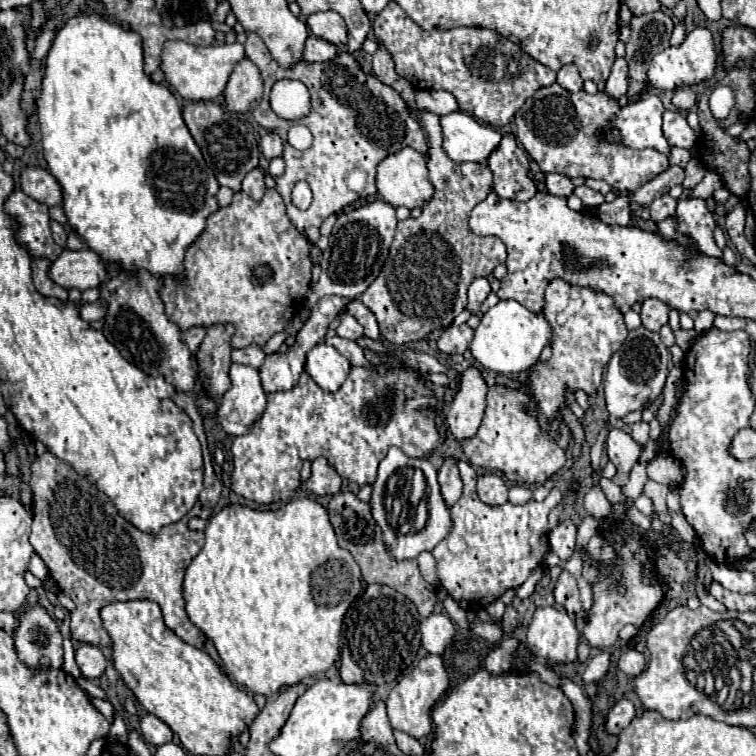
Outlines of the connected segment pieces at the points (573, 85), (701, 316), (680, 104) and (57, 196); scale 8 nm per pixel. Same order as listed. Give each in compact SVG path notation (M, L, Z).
M573 63L563 65L563 67L557 71L557 83L559 83L563 89L571 91L571 93L583 89L583 79L581 79L581 75L579 75L579 71L577 71L577 67L575 67Z
M701 311L695 315L695 331L701 335L701 333L707 333L711 327L713 327L713 319L715 319L715 313L709 313L709 311Z
M675 91L673 95L673 105L679 111L689 111L695 105L695 93L693 91Z
M25 167L25 171L21 173L21 189L29 197L33 197L49 207L63 205L63 191L61 191L59 181L45 169Z

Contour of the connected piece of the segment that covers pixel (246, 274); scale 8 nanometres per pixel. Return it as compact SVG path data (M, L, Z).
M269 189L261 201L253 201L247 193L237 191L229 207L221 207L207 217L205 231L187 247L183 277L165 275L161 279L159 297L165 305L165 315L181 331L231 323L235 327L231 341L233 347L243 349L245 345L265 345L301 311L311 283L311 265L309 241L289 221L281 195L275 189Z

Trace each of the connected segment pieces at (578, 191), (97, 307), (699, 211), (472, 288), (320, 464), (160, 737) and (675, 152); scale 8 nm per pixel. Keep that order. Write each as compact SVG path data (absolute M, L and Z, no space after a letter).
M585 185L575 187L575 191L573 191L573 193L583 201L583 205L585 205L585 207L599 207L601 203L605 203L605 197L603 197L599 191L593 191L593 189L585 187Z
M95 301L81 305L81 317L85 321L99 321L105 315L105 301Z
M703 199L679 201L675 219L677 219L677 231L681 235L687 235L701 253L721 257L721 249L715 245L713 239L713 229L717 227L717 223L713 221L713 215L709 213Z
M477 277L471 285L469 285L469 303L467 303L467 309L477 315L481 311L481 303L487 299L487 295L491 293L491 287L489 287L489 281L483 279L483 277Z
M319 457L313 461L313 475L303 483L303 487L315 495L335 495L341 489L341 477L325 459Z
M145 715L141 719L141 735L147 743L151 743L155 747L161 747L161 745L173 741L173 731L169 729L169 725L165 725L155 715Z
M671 147L669 161L671 161L673 165L681 165L681 167L685 167L685 165L689 163L689 159L691 159L691 153L689 153L689 151L685 151L685 149L673 149L673 147Z

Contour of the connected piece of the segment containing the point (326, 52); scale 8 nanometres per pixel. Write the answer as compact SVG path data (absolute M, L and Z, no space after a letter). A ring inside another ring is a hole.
M311 35L305 43L305 53L303 53L305 61L331 61L335 55L337 55L337 47L329 45L325 39Z

